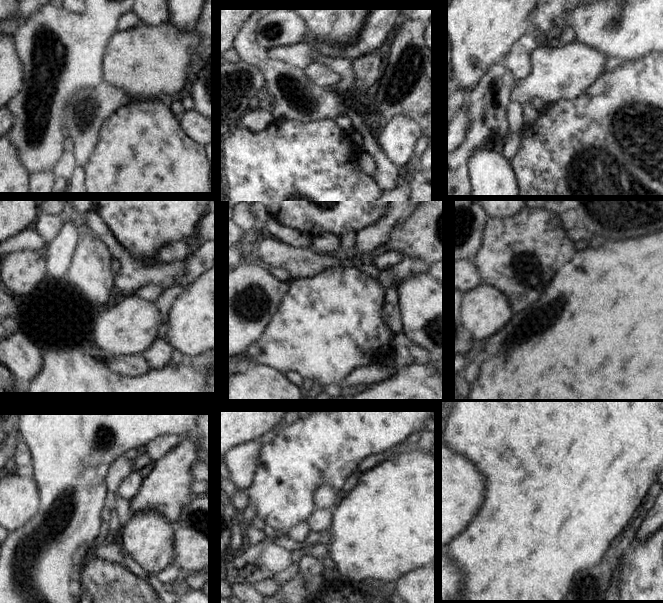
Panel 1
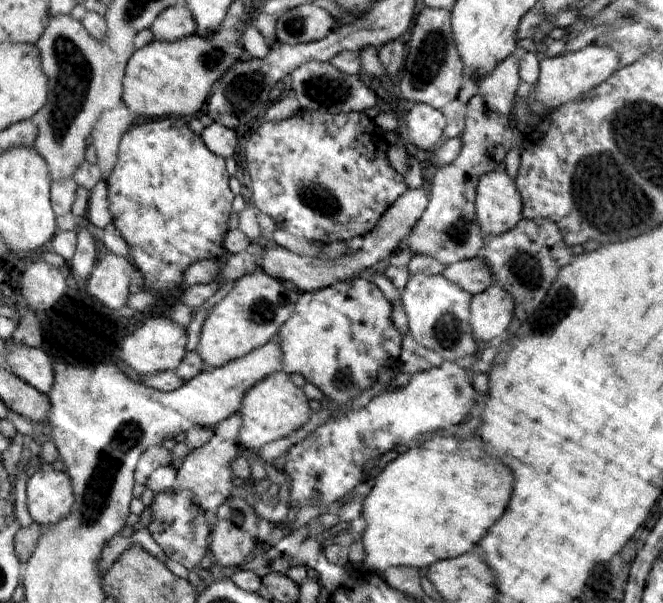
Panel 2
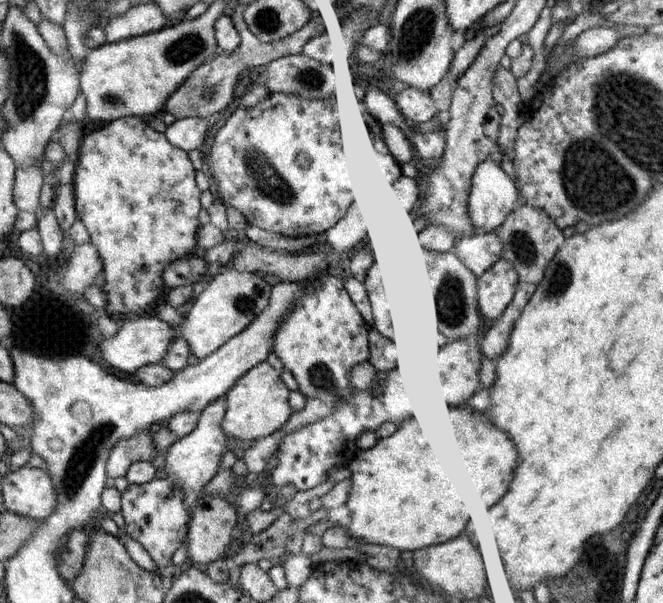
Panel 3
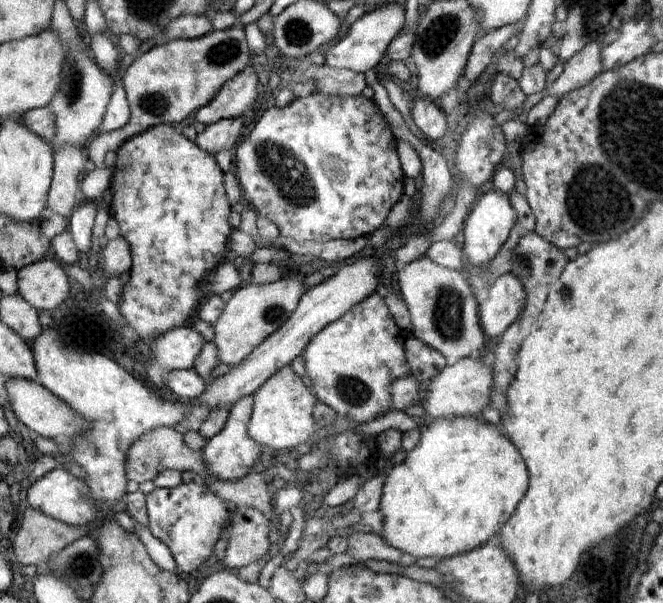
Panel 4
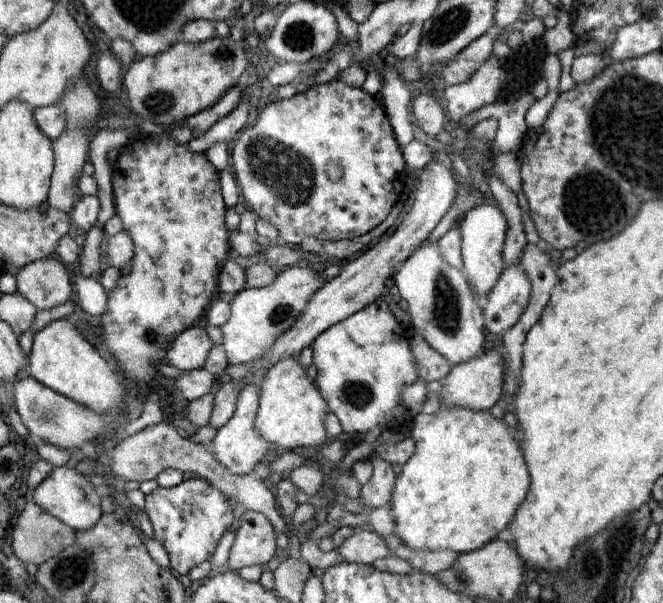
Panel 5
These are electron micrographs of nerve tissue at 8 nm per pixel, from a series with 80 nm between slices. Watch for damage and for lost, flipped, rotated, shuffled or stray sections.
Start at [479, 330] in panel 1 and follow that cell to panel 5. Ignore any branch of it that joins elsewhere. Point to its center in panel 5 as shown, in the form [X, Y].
[510, 297]

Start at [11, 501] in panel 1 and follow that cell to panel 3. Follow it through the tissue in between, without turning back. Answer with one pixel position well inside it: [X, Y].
[32, 492]

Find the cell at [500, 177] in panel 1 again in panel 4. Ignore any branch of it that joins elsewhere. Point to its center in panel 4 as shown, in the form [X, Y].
[489, 225]

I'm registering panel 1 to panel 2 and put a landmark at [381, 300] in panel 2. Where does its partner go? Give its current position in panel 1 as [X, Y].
[376, 294]

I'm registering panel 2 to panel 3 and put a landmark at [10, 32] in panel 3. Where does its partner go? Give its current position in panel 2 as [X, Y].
[55, 31]

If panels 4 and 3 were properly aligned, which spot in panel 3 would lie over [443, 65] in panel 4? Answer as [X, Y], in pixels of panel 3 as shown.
[427, 50]

